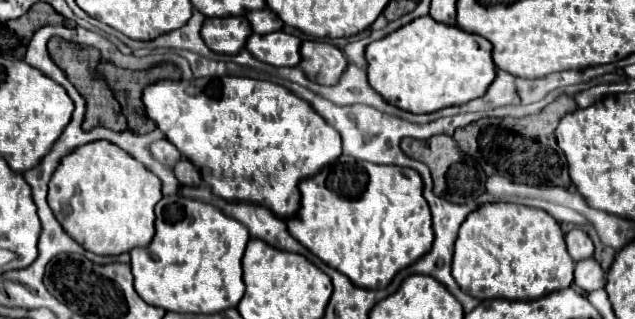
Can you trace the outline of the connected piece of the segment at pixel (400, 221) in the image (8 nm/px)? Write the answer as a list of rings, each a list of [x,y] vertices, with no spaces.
[[[340,155],[340,159],[328,163],[314,177],[302,179],[298,187],[302,193],[302,203],[298,213],[286,221],[290,235],[294,235],[326,265],[350,277],[350,281],[358,287],[384,289],[400,269],[412,265],[430,251],[434,239],[430,209],[422,197],[422,179],[414,169],[376,165]]]

